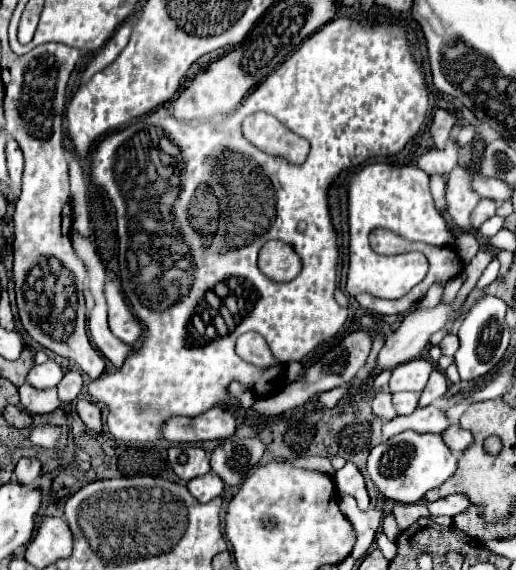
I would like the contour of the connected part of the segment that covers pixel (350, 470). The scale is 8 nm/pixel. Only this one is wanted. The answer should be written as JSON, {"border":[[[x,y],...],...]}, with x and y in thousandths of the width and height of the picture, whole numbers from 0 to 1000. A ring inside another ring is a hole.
{"border":[[[672,811],[661,825],[649,828],[649,849],[661,867],[680,867],[692,877],[692,888],[700,895],[715,891],[715,867],[707,856],[703,832],[696,828],[696,821],[684,811]]]}

